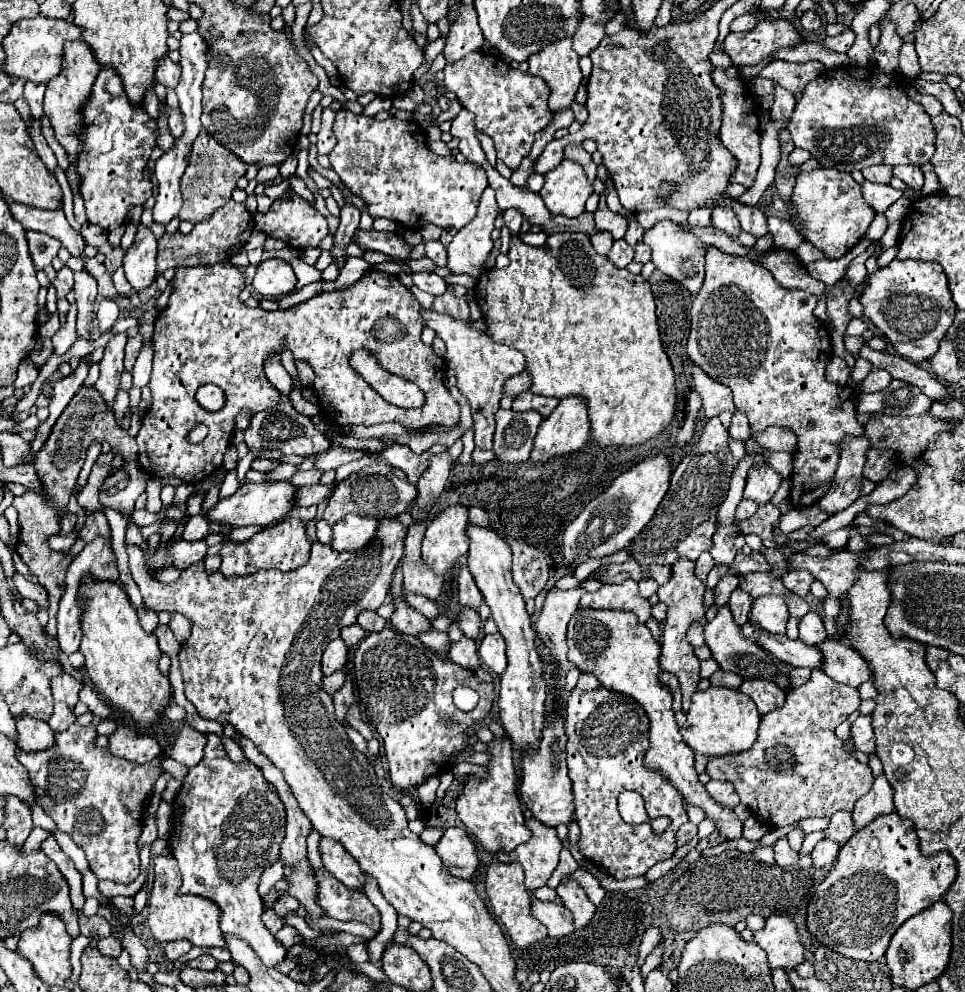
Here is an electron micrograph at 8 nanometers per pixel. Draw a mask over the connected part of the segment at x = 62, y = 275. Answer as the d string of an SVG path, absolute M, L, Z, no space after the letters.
M62 267L56 275L56 279L52 281L54 289L56 289L56 295L58 297L66 297L68 291L72 291L72 285L74 285L74 279L72 279L72 271L68 267Z

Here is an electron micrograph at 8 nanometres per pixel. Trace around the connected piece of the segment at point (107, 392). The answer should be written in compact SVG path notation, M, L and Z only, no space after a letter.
M118 333L112 337L112 341L106 345L104 359L100 361L100 379L96 381L94 389L102 395L104 403L112 407L118 387L120 387L120 377L124 371L124 345L126 345L126 333Z

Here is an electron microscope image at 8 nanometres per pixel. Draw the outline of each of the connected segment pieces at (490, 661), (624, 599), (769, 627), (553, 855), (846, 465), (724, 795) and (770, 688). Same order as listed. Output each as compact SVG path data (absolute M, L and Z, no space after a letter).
M500 633L494 635L486 635L478 647L478 655L482 659L482 663L496 675L504 673L506 667L506 645L504 645L504 637Z
M628 579L620 585L604 585L596 593L586 593L580 599L580 607L584 609L622 609L636 613L640 623L646 623L650 617L648 599L640 597L638 583Z
M766 595L766 597L756 597L748 621L766 633L784 635L788 617L790 613L786 601L776 595Z
M536 819L526 821L526 827L532 831L532 837L524 845L516 847L512 853L500 851L496 859L502 863L520 863L526 875L526 887L528 891L534 891L546 885L550 875L554 873L562 843L556 835L556 829L544 827Z
M846 435L840 443L840 461L834 477L832 491L820 499L820 507L836 513L846 509L860 497L862 467L866 463L866 453L872 449L866 435Z
M708 781L706 791L710 793L710 797L714 801L718 801L730 809L734 809L740 803L740 797L738 797L738 793L730 781Z
M746 679L740 685L740 691L752 697L760 715L766 715L768 711L772 711L776 707L782 707L784 697L786 697L786 693L768 679Z

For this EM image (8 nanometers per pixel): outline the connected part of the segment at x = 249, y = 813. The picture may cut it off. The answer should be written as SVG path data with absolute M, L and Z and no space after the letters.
M208 733L204 759L200 765L188 769L184 785L172 805L172 833L168 845L180 865L184 879L178 893L200 895L214 901L220 909L222 933L232 933L244 939L260 955L266 967L274 967L286 957L286 949L268 933L260 919L264 905L258 895L258 881L264 867L268 867L280 857L280 839L284 839L284 805L280 797L268 787L266 779L262 777L262 771L256 765L248 761L230 761L222 739L216 733Z

